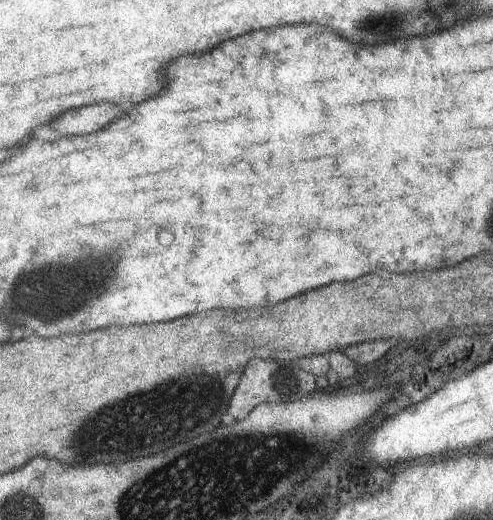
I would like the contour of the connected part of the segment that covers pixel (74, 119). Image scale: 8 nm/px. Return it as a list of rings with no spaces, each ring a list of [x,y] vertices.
[[[97,103],[97,105],[67,111],[61,117],[57,117],[51,125],[59,133],[63,133],[65,137],[69,137],[69,135],[85,135],[85,133],[95,133],[95,131],[103,129],[105,125],[113,123],[121,115],[123,113],[121,113],[121,109],[117,105]]]

